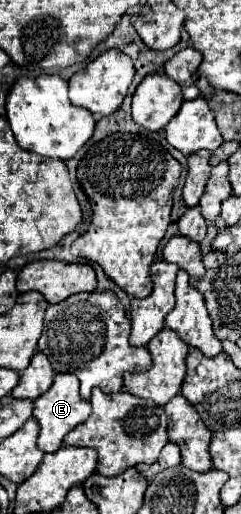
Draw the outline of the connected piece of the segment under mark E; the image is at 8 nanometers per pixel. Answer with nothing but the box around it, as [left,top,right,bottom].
[34,373,90,453]

